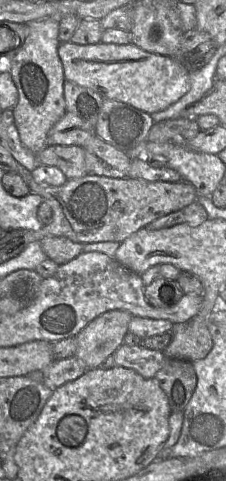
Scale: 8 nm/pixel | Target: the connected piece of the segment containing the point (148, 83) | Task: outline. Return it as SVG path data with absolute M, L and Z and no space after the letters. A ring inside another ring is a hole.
M67 41L60 43L58 46L58 55L63 65L66 80L93 90L104 99L126 103L148 114L165 110L179 101L190 89L190 74L176 60L170 56L146 51L133 43L107 44L99 42L90 45L79 45Z

